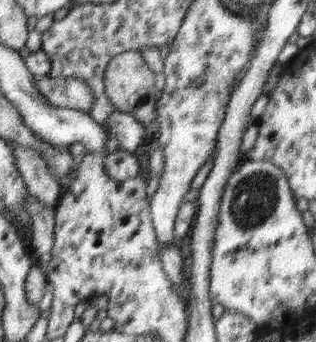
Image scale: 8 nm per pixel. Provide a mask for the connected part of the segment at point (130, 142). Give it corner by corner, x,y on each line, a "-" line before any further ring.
114,111
107,121
109,133
118,141
120,149
133,154
138,146
143,143
145,136
145,126
133,115

